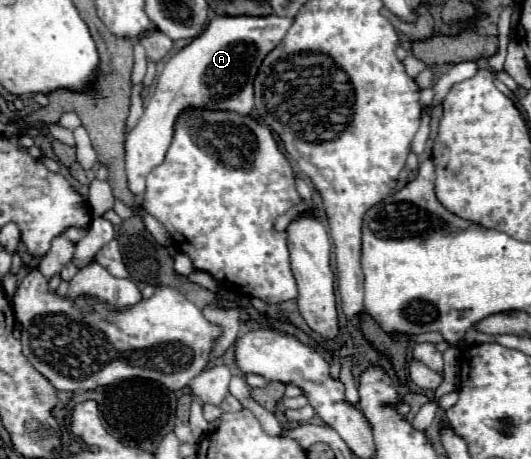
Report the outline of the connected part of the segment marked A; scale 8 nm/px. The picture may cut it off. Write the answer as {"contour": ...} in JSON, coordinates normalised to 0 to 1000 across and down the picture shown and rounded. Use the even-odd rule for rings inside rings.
{"contour":[[[401,37],[390,63],[352,102],[330,115],[296,172],[292,198],[273,224],[262,268],[239,290],[235,368],[243,412],[266,429],[273,390],[288,364],[303,359],[326,303],[333,255],[348,237],[416,237],[469,251],[476,237],[476,176],[492,133],[529,94],[552,41],[544,37]]]}

